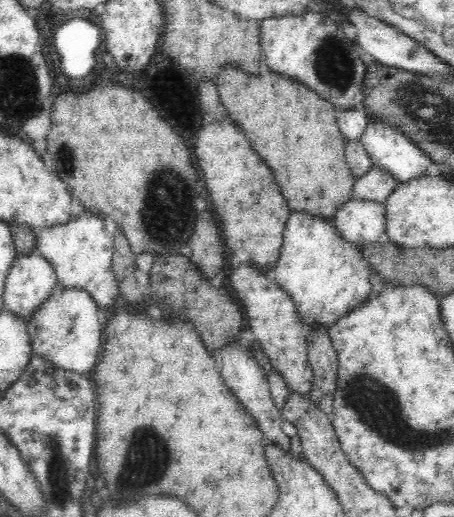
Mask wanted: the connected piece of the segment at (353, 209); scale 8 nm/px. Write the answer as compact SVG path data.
M352 196L348 202L342 203L334 216L338 233L348 243L364 248L369 243L376 243L385 239L385 205L372 200L359 199Z

